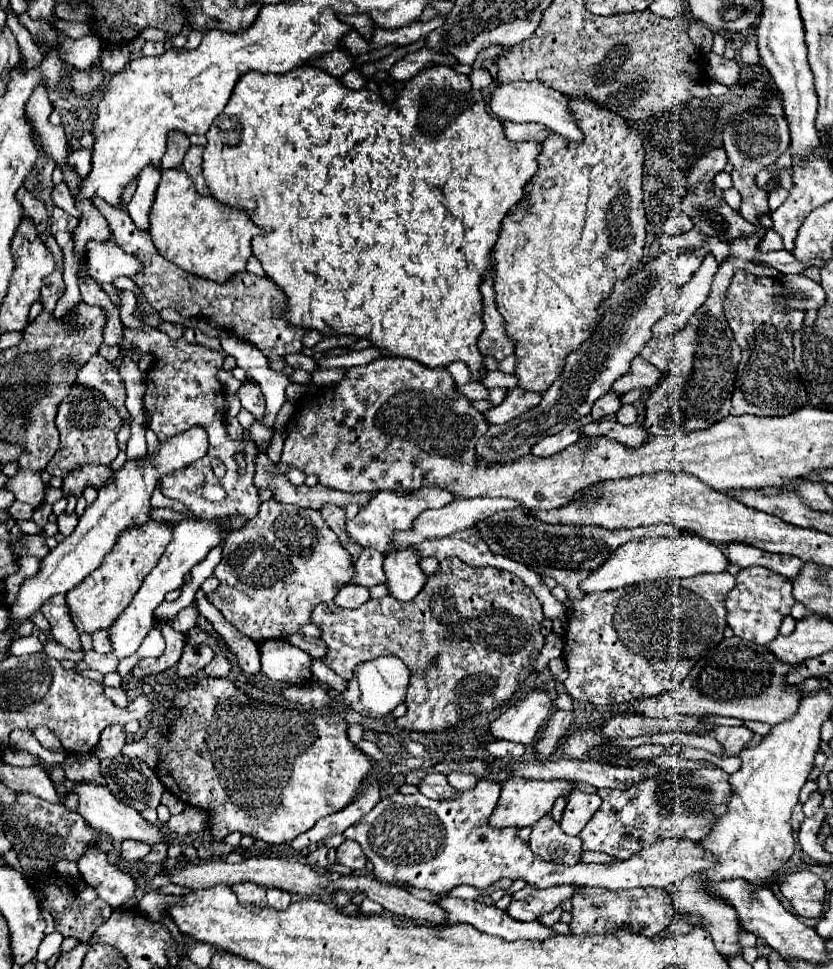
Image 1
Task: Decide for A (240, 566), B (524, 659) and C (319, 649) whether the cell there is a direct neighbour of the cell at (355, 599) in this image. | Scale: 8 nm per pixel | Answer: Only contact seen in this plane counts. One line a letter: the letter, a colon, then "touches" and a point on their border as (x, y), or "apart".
A: touches (338, 590)
B: touches (350, 608)
C: apart

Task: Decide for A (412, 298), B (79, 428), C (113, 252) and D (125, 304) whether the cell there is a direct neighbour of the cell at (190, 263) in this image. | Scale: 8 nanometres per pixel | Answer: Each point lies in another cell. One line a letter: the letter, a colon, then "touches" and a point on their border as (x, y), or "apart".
A: touches (239, 209)
B: apart
C: apart
D: apart

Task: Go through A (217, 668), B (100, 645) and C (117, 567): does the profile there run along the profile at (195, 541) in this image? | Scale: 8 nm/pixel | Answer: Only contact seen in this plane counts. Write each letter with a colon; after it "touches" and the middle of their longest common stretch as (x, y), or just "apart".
A: apart
B: touches (111, 645)
C: touches (144, 578)

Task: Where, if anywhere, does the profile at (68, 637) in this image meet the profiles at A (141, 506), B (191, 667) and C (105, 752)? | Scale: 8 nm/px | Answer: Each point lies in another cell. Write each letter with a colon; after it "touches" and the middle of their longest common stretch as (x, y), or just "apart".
A: touches (49, 599)
B: apart
C: apart

